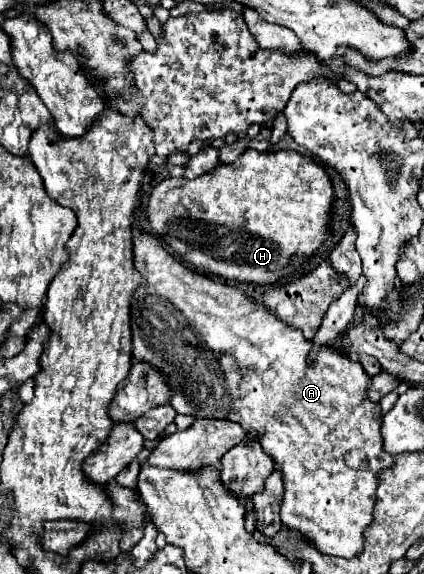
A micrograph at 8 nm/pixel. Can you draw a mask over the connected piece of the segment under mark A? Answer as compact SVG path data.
M138 234L132 240L132 246L134 246L134 266L138 268L140 274L144 274L144 282L140 284L140 288L136 288L136 292L132 296L132 356L140 362L150 364L158 372L162 372L162 376L166 378L166 382L170 384L170 390L172 390L170 406L178 414L192 416L192 418L232 420L232 422L238 422L245 431L256 429L258 438L260 438L260 446L264 448L264 452L268 456L272 456L274 464L278 464L280 472L282 472L284 502L282 502L282 508L280 508L280 520L282 520L284 526L300 530L324 554L332 554L332 556L340 556L340 558L352 558L352 556L360 554L362 548L364 548L362 532L372 522L372 510L374 510L376 486L378 486L378 472L382 472L384 468L388 468L394 462L394 456L390 456L382 450L382 434L380 434L380 422L382 420L378 418L380 404L370 402L368 396L366 396L366 388L370 384L370 378L366 376L364 368L358 362L354 362L352 358L348 358L344 352L338 352L336 348L330 348L330 346L324 346L318 352L318 356L314 360L310 360L308 354L310 354L312 342L304 338L302 330L290 328L288 324L278 320L268 308L264 308L264 304L256 302L254 298L244 294L240 288L226 286L222 282L216 282L216 280L212 280L204 274L198 274L198 272L186 268L176 258L172 258L172 254L168 254L168 250L160 244L160 240L152 238L150 234Z

